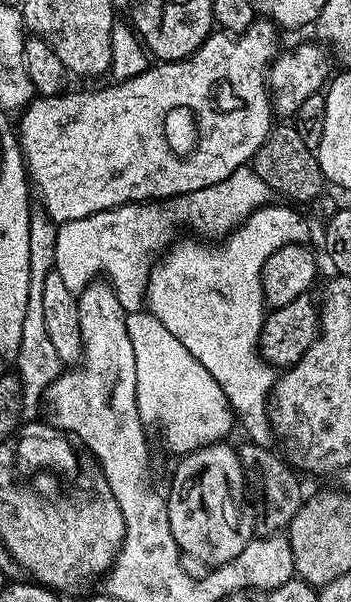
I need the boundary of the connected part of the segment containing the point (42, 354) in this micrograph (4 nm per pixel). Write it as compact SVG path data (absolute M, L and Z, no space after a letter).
M32 209L29 220L29 268L31 269L29 304L25 312L25 324L21 324L21 344L17 359L17 373L23 385L23 417L27 420L35 420L40 417L47 389L59 379L59 375L65 370L61 356L57 356L57 348L53 348L53 340L49 340L49 330L45 328L45 312L41 309L41 292L45 292L45 276L52 274L55 269L56 229L57 224L49 217L46 210Z

